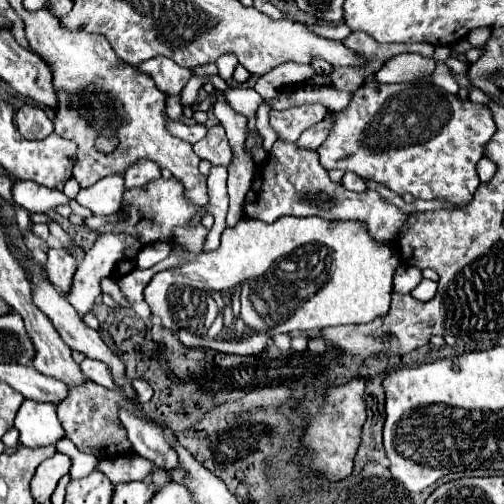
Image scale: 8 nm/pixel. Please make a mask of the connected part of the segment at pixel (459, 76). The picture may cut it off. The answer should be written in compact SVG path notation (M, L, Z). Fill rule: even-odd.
M451 56L451 58L447 58L447 68L453 72L453 76L455 76L455 80L457 80L459 86L467 86L469 84L469 80L467 80L469 64L467 62L461 62L455 56Z

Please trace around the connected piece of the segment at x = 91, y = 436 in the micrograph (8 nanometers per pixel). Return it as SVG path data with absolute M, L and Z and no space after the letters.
M85 380L79 386L71 386L65 400L57 404L59 420L67 432L67 438L81 450L91 452L99 458L111 458L111 456L129 456L133 454L133 446L127 438L127 430L123 422L119 420L121 410L133 410L135 404L131 404L121 392L107 390L91 380Z

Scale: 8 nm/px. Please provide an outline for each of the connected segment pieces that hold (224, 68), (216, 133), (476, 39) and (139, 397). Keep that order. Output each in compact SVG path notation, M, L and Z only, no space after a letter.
M225 54L225 56L221 56L219 62L217 62L217 68L219 68L221 78L223 78L223 74L233 74L237 64L239 64L239 60L237 60L235 54Z
M223 126L209 128L207 136L201 142L197 142L193 150L201 160L209 160L215 166L229 166L231 162L231 148Z
M479 27L472 30L466 37L473 47L482 47L486 44L487 40L491 35L491 28Z
M133 380L133 390L135 390L135 400L143 406L145 402L151 400L153 396L153 390L151 386L145 382L145 380Z

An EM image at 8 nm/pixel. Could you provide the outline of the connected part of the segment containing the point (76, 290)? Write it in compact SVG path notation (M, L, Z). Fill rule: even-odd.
M111 232L111 234L99 234L93 248L85 252L85 258L79 262L79 268L75 272L75 282L71 286L71 294L67 294L67 300L71 302L71 306L75 306L75 310L79 310L79 316L91 312L93 308L93 302L97 296L101 296L101 280L103 278L109 278L117 264L121 260L125 260L127 256L127 250L135 250L135 252L141 252L143 250L143 242L139 236L131 236L131 234L125 234L125 232Z

